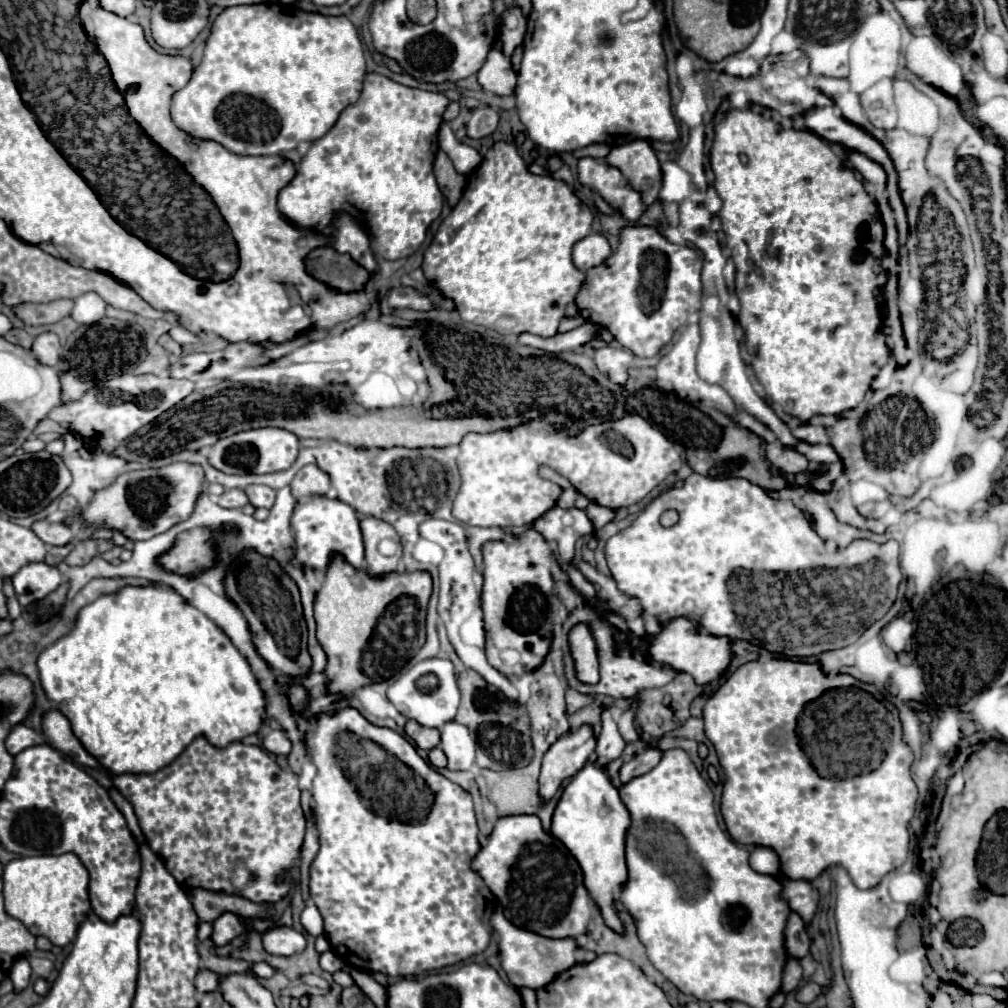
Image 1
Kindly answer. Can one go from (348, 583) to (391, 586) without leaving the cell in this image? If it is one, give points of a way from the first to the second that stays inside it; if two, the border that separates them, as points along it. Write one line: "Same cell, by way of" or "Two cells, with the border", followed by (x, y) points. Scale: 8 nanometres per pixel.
Same cell, by way of (355, 595)

